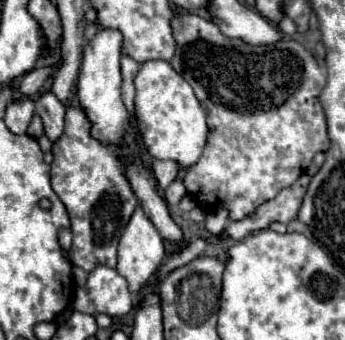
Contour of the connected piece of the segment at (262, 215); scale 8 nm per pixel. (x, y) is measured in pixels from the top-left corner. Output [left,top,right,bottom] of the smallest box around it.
[221,175,311,241]

